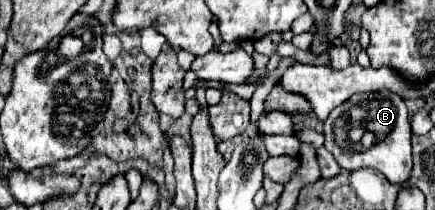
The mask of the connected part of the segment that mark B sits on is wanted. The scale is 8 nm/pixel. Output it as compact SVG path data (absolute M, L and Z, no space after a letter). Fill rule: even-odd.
M376 91L372 95L364 95L364 99L354 95L352 99L342 103L340 107L336 107L324 123L324 137L326 137L326 143L324 143L326 149L336 157L336 161L342 169L356 171L362 167L372 167L372 169L378 169L380 173L384 173L386 179L394 185L404 185L412 173L412 145L410 145L412 131L410 131L410 121L408 121L408 109L406 109L402 97L392 91ZM350 103L364 103L364 115L360 111L360 105L350 105ZM346 115L350 115L350 125L358 127L358 131L362 129L364 137L372 135L374 141L368 149L354 151L352 143L348 149Z

